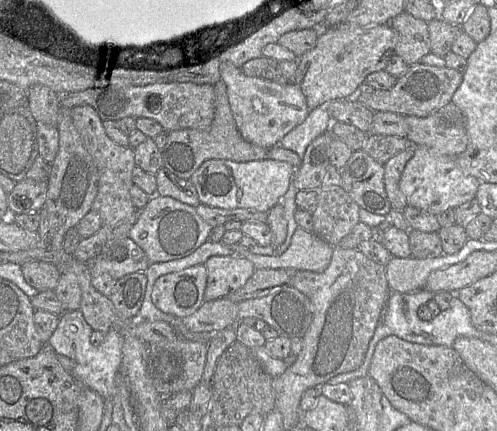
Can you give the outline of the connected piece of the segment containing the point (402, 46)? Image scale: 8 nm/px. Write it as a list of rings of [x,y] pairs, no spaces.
[[[404,11],[394,17],[389,25],[397,34],[394,53],[409,66],[420,63],[425,55],[431,53],[428,22]]]

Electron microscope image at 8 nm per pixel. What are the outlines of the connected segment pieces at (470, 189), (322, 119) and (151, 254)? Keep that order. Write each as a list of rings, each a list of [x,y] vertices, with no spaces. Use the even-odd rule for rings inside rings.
[[[415,147],[412,158],[402,172],[399,188],[406,197],[407,205],[437,216],[476,197],[479,184],[477,178],[466,175],[459,168],[455,157],[444,156],[424,147]]]
[[[316,107],[309,111],[306,119],[287,133],[279,142],[279,146],[295,152],[300,159],[310,143],[319,135],[328,131],[333,119],[325,107]]]
[[[151,195],[129,232],[129,237],[145,252],[150,264],[188,256],[208,241],[212,226],[197,213],[196,207],[169,196]]]

